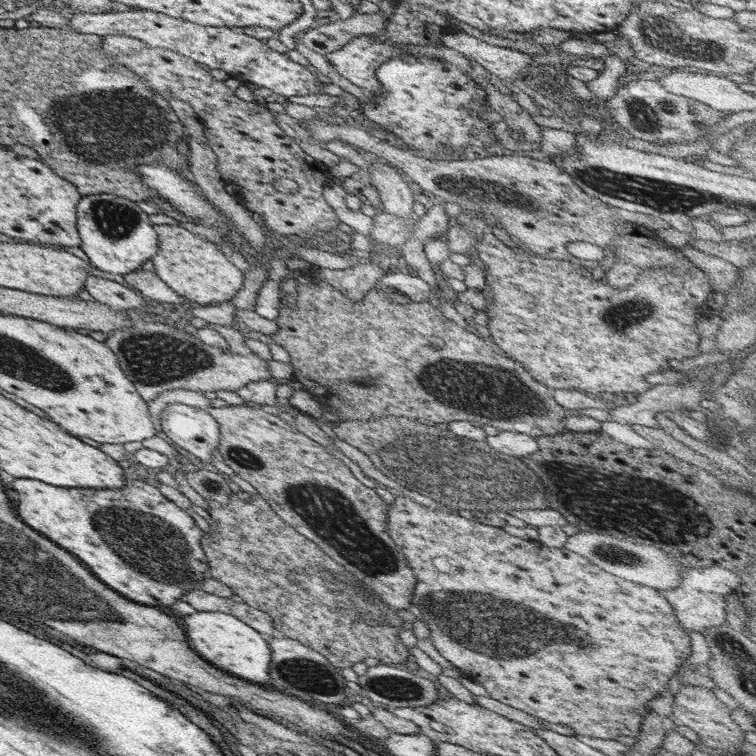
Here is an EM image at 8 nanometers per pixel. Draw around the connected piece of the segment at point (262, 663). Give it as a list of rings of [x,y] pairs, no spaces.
[[[196,612],[192,616],[186,616],[186,632],[190,638],[190,644],[194,644],[196,652],[208,660],[210,664],[238,676],[244,680],[256,680],[254,684],[270,684],[270,645],[268,638],[254,630],[242,620],[220,612]]]

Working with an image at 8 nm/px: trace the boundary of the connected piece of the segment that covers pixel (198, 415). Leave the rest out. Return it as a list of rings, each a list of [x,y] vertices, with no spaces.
[[[172,403],[161,412],[158,425],[173,444],[178,444],[206,463],[218,457],[220,425],[207,409]]]

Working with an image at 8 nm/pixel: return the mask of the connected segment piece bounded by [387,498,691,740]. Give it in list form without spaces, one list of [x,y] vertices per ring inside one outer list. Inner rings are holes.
[[[395,498],[389,508],[387,520],[392,540],[408,558],[412,569],[416,570],[418,584],[415,585],[415,598],[412,602],[413,607],[407,611],[413,614],[416,614],[416,610],[419,612],[419,619],[428,626],[432,644],[438,652],[464,676],[479,682],[489,692],[490,697],[549,723],[568,726],[576,732],[576,736],[582,734],[603,740],[615,740],[618,736],[639,737],[650,701],[668,687],[669,680],[674,677],[678,666],[684,664],[691,655],[689,635],[682,630],[672,606],[658,590],[603,571],[595,562],[568,550],[565,546],[552,548],[540,542],[520,540],[500,528],[478,524],[456,514],[446,514],[410,498]],[[569,636],[584,636],[584,640],[579,639],[580,642],[576,642]]]

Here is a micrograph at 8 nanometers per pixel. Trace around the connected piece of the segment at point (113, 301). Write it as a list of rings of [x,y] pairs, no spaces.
[[[90,275],[85,281],[84,289],[87,290],[96,301],[111,306],[118,311],[139,308],[142,304],[142,297],[127,286],[122,286],[118,282],[96,278]]]

